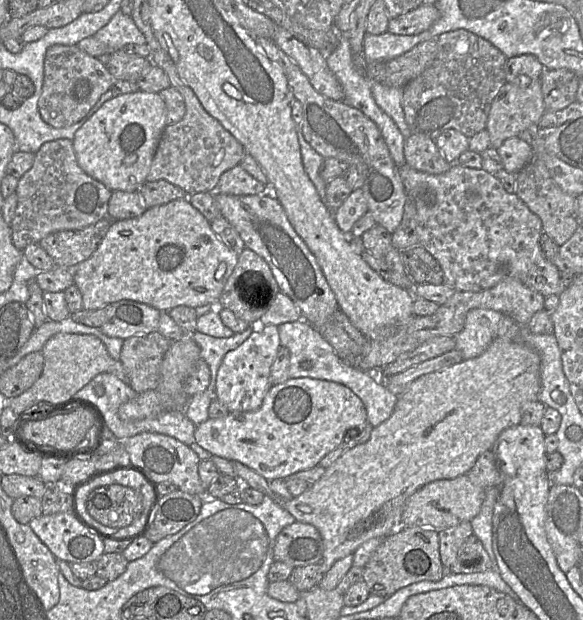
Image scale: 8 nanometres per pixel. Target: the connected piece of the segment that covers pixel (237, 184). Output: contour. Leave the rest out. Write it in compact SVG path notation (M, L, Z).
M239 163L220 176L214 193L243 196L266 192L265 184L250 175Z

